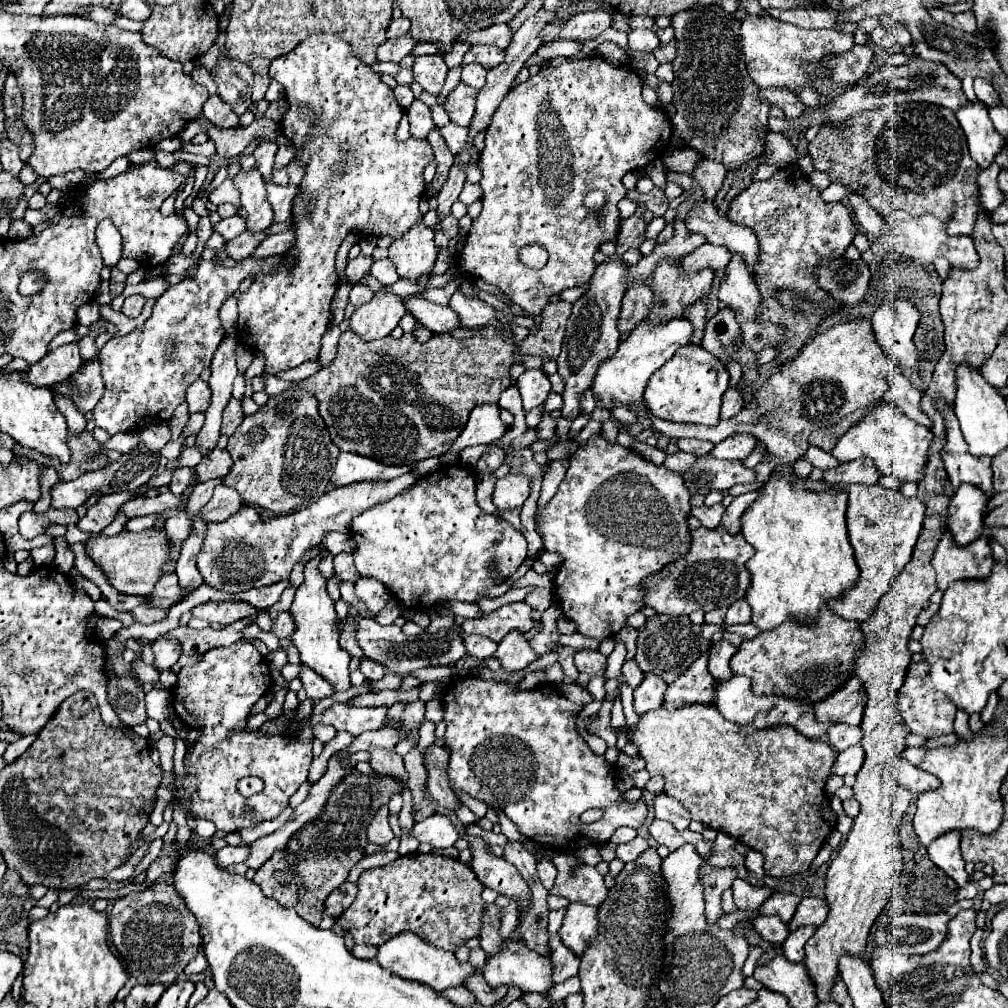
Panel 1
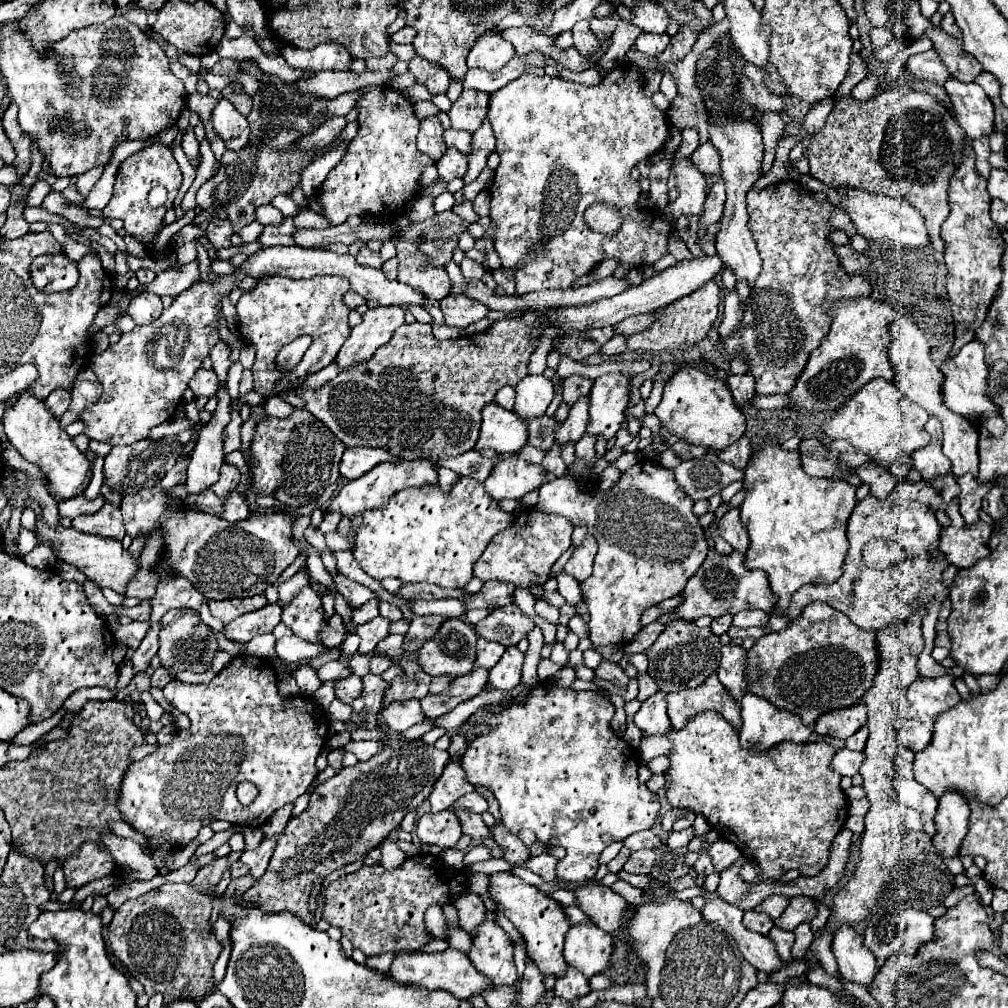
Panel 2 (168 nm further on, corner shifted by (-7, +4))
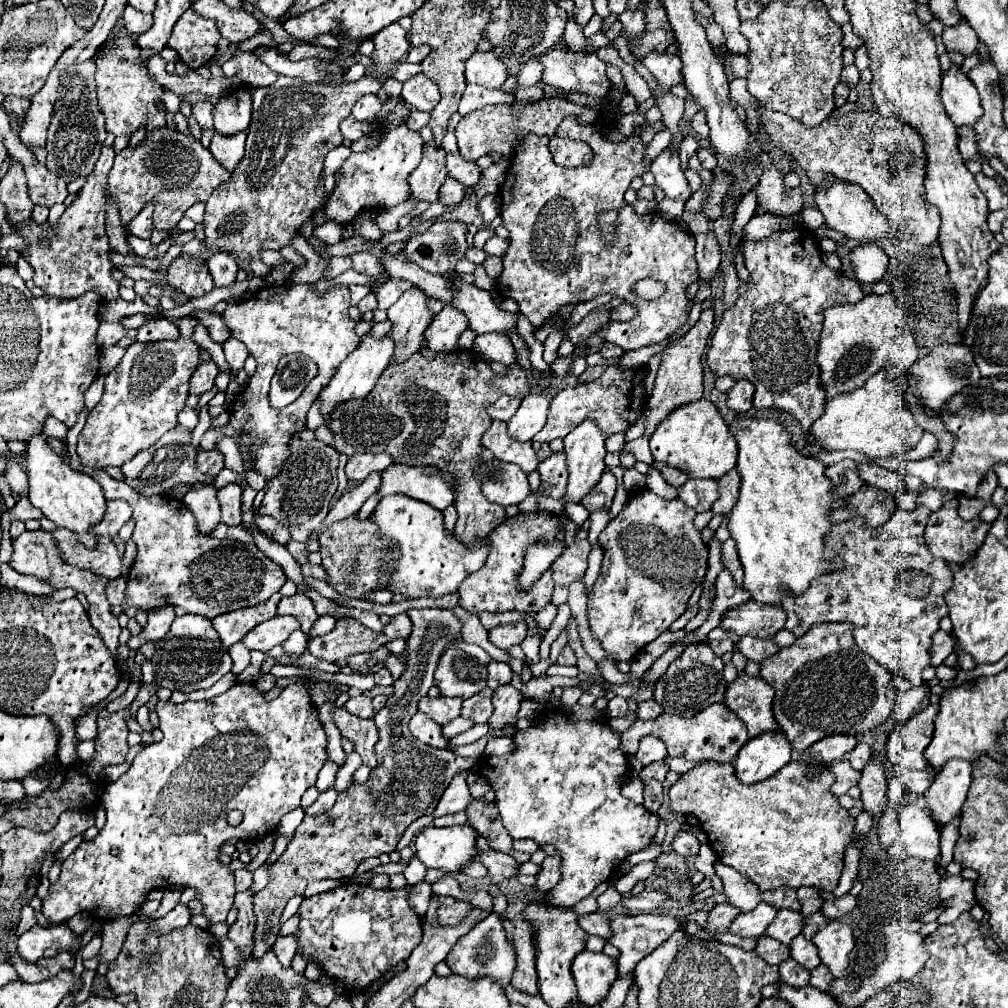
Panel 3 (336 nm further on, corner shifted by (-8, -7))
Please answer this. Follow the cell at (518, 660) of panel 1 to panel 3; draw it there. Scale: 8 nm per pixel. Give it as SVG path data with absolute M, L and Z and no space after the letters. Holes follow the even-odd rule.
M504 683L494 691L494 697L492 697L494 713L488 719L494 735L500 735L500 729L506 723L516 723L516 713L520 709L520 701L522 701L522 693L516 687L512 687L510 683Z

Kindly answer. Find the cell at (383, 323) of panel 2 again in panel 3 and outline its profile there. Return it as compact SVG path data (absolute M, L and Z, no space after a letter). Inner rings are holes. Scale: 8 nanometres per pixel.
M368 331L368 333L362 337L360 345L342 361L342 365L338 367L336 375L332 377L332 381L330 381L330 383L322 389L322 393L320 393L322 415L324 415L324 423L326 423L326 425L328 425L328 415L330 415L330 411L332 411L340 401L366 397L366 395L372 391L376 379L384 373L384 369L388 367L388 361L390 361L392 355L394 355L394 339L392 339L392 337L384 335L384 337L376 339L376 337L372 335L372 331Z

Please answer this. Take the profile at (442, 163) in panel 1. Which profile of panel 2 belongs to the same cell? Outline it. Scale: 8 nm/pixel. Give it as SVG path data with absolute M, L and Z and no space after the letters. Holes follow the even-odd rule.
M447 148L445 156L437 162L437 170L439 170L439 178L445 182L453 178L463 178L463 174L467 172L467 156L463 156L455 148Z

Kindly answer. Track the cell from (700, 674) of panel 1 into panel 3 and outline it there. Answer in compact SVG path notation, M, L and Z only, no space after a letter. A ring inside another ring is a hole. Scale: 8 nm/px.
M714 703L708 709L696 713L694 717L678 717L678 715L670 715L670 713L662 713L656 719L644 721L644 719L636 719L632 723L632 727L628 727L620 737L622 737L622 745L620 749L624 749L626 755L634 755L638 749L638 741L642 735L656 735L660 737L666 747L668 747L668 755L678 755L678 757L686 757L692 761L704 761L704 759L714 759L714 761L734 761L740 747L748 741L748 733L746 733L746 725L736 717L736 713L732 713L724 703Z

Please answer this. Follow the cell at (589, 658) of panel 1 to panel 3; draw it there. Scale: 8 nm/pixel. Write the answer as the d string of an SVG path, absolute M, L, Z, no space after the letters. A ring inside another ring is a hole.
M616 695L614 699L610 699L610 701L608 701L608 707L606 707L606 711L608 711L608 717L626 715L626 713L628 713L628 705L626 705L626 699Z

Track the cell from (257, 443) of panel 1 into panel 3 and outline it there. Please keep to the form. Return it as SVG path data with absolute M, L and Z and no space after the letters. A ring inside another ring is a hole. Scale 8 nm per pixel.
M292 437L288 445L288 459L280 473L266 483L266 495L260 507L260 515L270 515L278 519L282 525L290 529L292 539L306 541L312 531L320 527L326 513L330 511L332 497L336 493L338 485L338 451L330 445L324 445L322 441L304 441L298 437Z

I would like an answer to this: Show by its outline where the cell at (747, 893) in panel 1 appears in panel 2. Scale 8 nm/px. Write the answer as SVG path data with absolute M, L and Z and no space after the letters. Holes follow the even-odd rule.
M747 910L743 914L743 926L751 932L757 932L757 934L763 934L767 936L769 930L773 928L773 920L767 918L767 914L757 914L755 910Z

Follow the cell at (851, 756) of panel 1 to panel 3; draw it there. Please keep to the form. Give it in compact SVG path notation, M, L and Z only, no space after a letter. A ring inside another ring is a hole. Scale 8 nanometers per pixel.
M846 759L834 761L834 763L830 765L830 769L832 769L832 773L836 775L836 781L834 781L834 785L832 785L832 793L834 793L836 797L840 797L842 793L846 793L846 791L848 791L852 785L856 785L858 779L860 779L860 771L852 769L850 761L846 761Z

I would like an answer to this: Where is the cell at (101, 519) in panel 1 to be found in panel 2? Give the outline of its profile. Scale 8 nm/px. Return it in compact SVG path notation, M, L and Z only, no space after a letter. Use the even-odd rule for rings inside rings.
M105 502L105 506L97 514L73 518L73 528L79 532L85 532L85 534L115 538L115 540L123 540L123 536L125 536L121 512L119 512L119 508L113 508L109 502Z

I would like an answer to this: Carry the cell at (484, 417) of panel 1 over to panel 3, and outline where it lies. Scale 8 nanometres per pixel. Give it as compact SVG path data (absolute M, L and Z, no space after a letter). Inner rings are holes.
M492 421L490 429L482 435L484 447L494 453L496 459L518 465L524 473L530 473L538 467L536 453L532 443L516 441L508 435L508 425L504 421Z

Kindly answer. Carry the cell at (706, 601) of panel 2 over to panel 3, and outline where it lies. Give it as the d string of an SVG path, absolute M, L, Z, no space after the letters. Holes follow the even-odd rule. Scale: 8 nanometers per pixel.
M746 601L726 611L720 619L720 627L736 635L774 637L774 633L784 629L784 621L786 613L780 605L762 605L756 601Z

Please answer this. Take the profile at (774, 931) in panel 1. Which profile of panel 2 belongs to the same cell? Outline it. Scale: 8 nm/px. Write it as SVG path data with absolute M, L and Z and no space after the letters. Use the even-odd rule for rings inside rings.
M777 926L771 928L771 934L769 938L775 942L777 946L777 954L781 960L785 960L787 964L793 962L793 956L791 956L791 946L793 946L793 932L785 932L785 930L779 930Z

